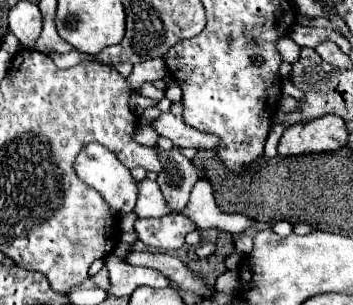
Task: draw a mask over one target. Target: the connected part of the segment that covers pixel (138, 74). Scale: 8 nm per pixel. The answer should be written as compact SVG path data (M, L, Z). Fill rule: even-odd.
M155 59L155 61L147 61L147 63L133 67L133 73L129 75L129 83L131 83L133 89L137 89L145 81L157 81L157 79L165 79L165 77L167 77L165 61Z

